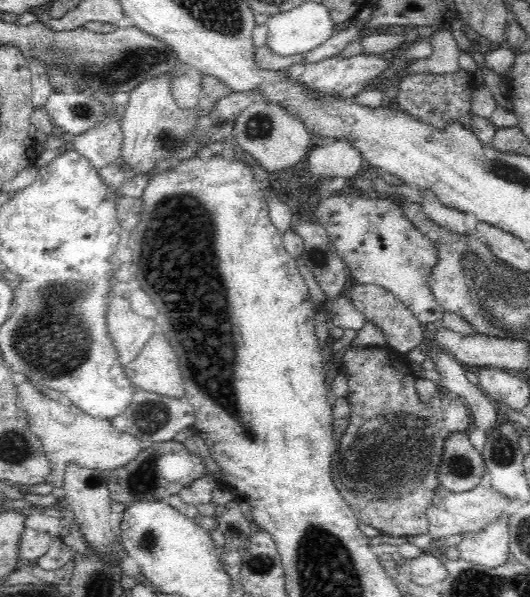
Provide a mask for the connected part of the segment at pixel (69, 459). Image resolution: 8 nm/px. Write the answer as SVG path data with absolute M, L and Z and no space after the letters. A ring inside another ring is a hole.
M28 380L16 382L18 391L18 409L24 409L30 417L30 431L42 441L45 454L50 460L52 473L44 484L52 485L55 493L60 493L64 486L64 474L68 464L78 464L83 468L110 472L123 468L138 457L145 443L126 432L117 432L110 420L90 416L71 404L67 396L43 396Z

